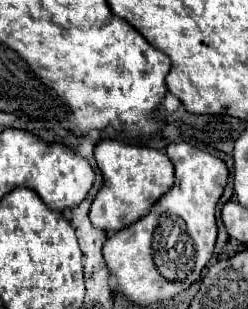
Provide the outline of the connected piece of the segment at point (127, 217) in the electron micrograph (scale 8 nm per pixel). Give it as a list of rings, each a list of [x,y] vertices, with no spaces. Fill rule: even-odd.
[[[99,140],[95,146],[95,160],[103,172],[103,186],[91,204],[89,218],[91,224],[103,228],[105,232],[119,232],[121,228],[143,218],[173,184],[173,162],[167,154],[155,148],[129,146],[117,140]]]

